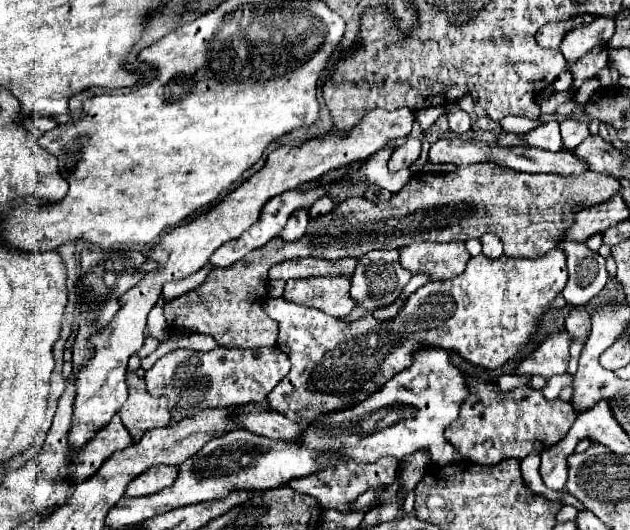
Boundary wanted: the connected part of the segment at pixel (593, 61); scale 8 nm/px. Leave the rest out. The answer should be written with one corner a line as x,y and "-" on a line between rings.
596,46
592,50
588,50
570,70
574,76
574,84
580,86
584,80
592,78
600,68
606,66
606,48
604,46

